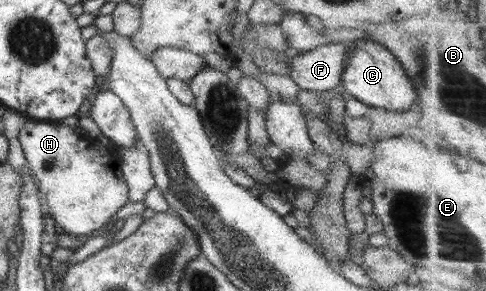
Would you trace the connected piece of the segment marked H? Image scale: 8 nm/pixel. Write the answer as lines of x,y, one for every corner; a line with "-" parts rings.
27,119
17,135
26,167
38,180
42,204
51,214
58,231
70,236
106,232
112,215
128,202
128,190
119,168
115,148
104,148
93,138
76,134
60,121

